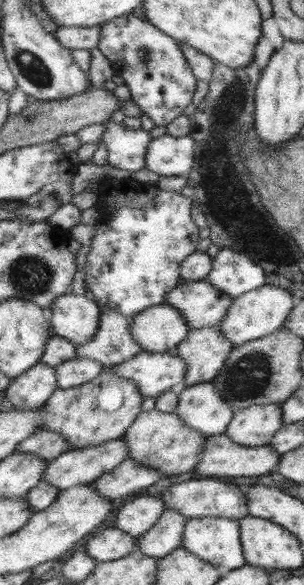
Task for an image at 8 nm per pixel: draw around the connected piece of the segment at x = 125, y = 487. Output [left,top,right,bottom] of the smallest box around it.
[88,458,162,516]

